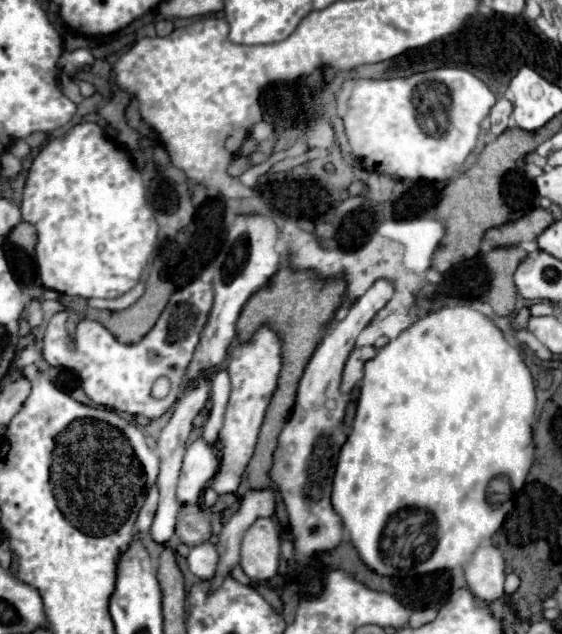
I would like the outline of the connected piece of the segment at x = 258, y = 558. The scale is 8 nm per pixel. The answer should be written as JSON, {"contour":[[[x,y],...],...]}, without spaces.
{"contour":[[[258,518],[244,538],[240,550],[240,566],[252,580],[270,580],[278,574],[280,536],[272,518]]]}

